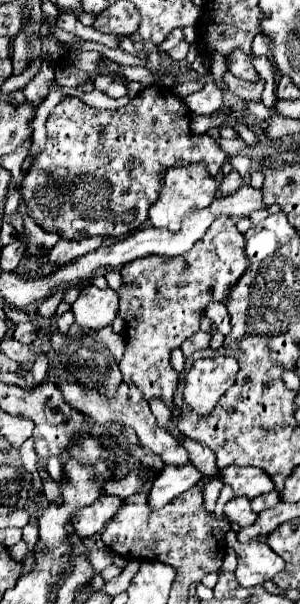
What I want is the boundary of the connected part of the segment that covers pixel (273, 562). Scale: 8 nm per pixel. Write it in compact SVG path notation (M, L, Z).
M230 530L226 533L227 547L234 548L238 554L238 568L236 578L244 588L262 586L264 582L272 580L278 572L284 570L284 560L272 552L268 544L262 542L238 542L237 534Z

